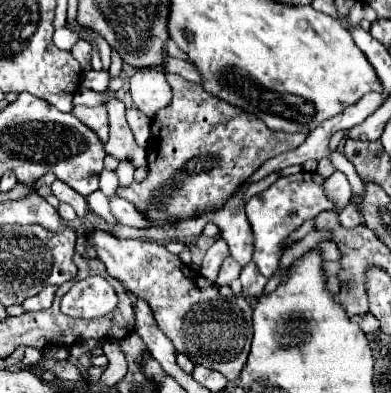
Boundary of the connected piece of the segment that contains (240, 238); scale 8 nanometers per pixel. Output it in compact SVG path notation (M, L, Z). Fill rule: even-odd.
M245 188L239 190L231 200L227 200L225 208L209 214L209 222L221 228L221 238L227 242L231 256L239 262L239 266L247 266L253 254L253 240L251 240L251 226L245 218L243 208L243 194Z

